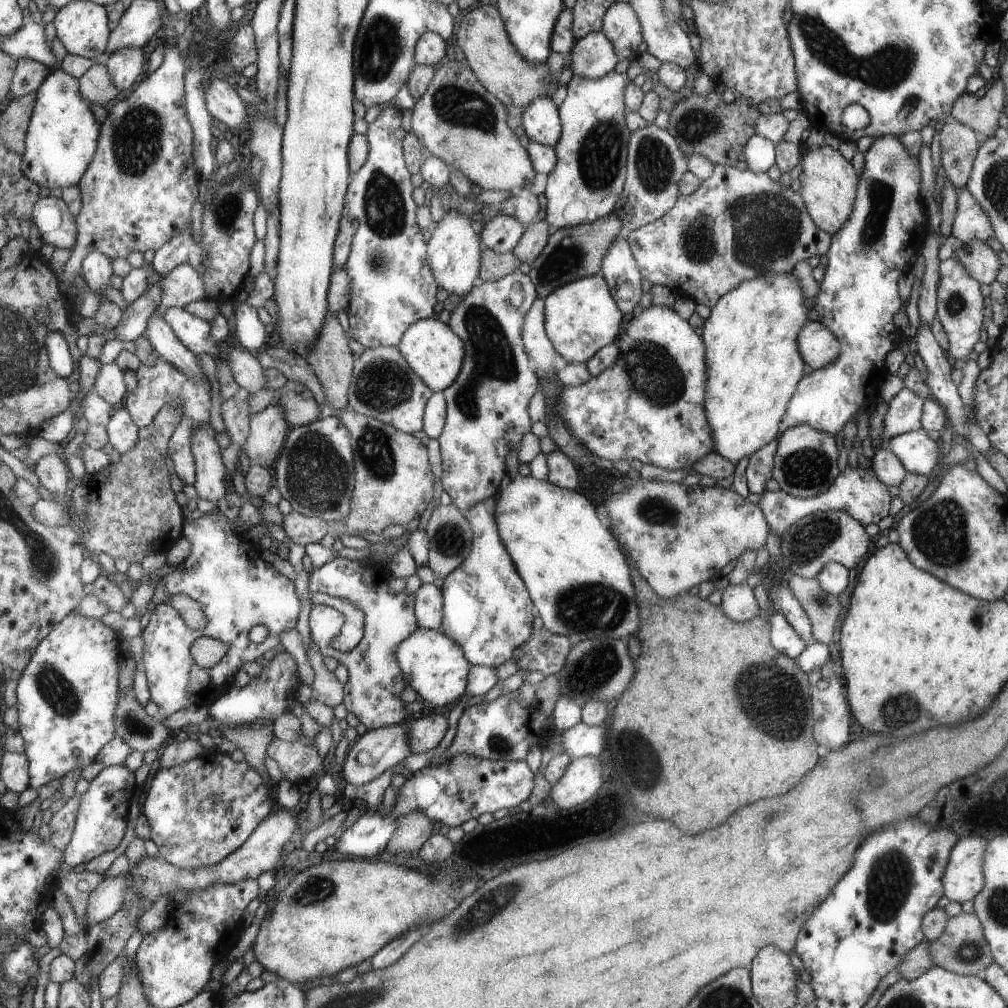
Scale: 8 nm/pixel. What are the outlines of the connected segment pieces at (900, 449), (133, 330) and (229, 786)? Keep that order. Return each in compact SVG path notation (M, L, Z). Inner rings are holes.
M923 429L909 431L893 436L883 448L889 450L907 473L928 477L938 461L939 449Z
M159 280L149 285L149 288L139 295L123 313L121 322L115 328L117 340L121 342L134 341L145 330L147 316L159 306L161 288Z
M203 749L199 756L179 766L158 770L147 783L149 790L140 814L150 826L150 840L157 846L158 854L171 866L181 870L213 866L237 850L269 814L269 788L263 788L259 774L245 762L233 762L228 754L215 749Z

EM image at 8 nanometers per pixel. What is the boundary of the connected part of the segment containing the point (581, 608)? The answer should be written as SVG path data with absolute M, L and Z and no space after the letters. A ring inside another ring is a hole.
M517 474L514 478L505 478L499 486L494 513L503 546L526 583L545 630L567 638L577 634L579 640L593 636L623 638L637 630L639 610L629 564L621 547L609 530L603 528L602 520L595 516L591 502L583 494L559 488L547 480L537 480L531 475Z

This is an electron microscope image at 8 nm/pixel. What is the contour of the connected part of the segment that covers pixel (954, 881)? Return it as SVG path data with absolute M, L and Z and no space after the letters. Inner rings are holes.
M971 836L959 840L945 865L942 876L943 896L949 902L971 900L983 888L983 853L987 844L983 838Z

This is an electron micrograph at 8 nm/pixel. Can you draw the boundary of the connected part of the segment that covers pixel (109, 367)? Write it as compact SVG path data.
M115 362L102 364L93 384L93 389L114 407L122 406L130 395L123 380L124 373L124 370Z

